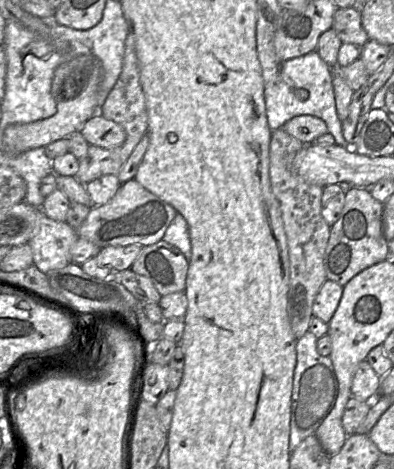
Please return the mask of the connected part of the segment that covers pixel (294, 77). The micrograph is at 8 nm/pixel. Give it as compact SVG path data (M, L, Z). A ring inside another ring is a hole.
M316 51L282 62L279 78L274 83L267 83L264 86L266 117L269 128L272 131L281 128L283 124L296 116L316 116L326 123L328 132L335 139L335 145L353 149L345 141L342 132L342 121L337 114L332 84L332 68L320 58ZM295 89L306 90L308 98L299 100L294 94Z

